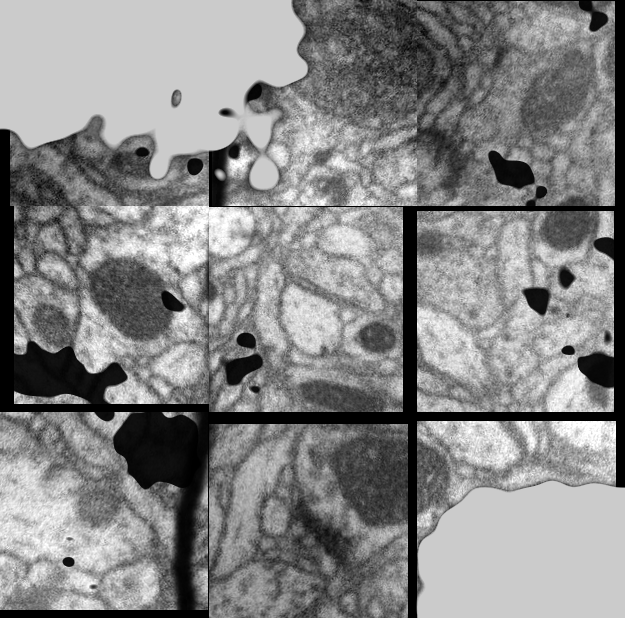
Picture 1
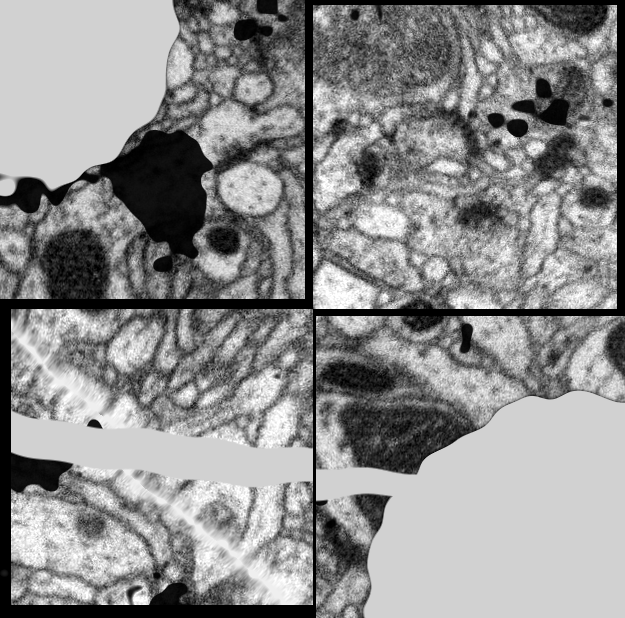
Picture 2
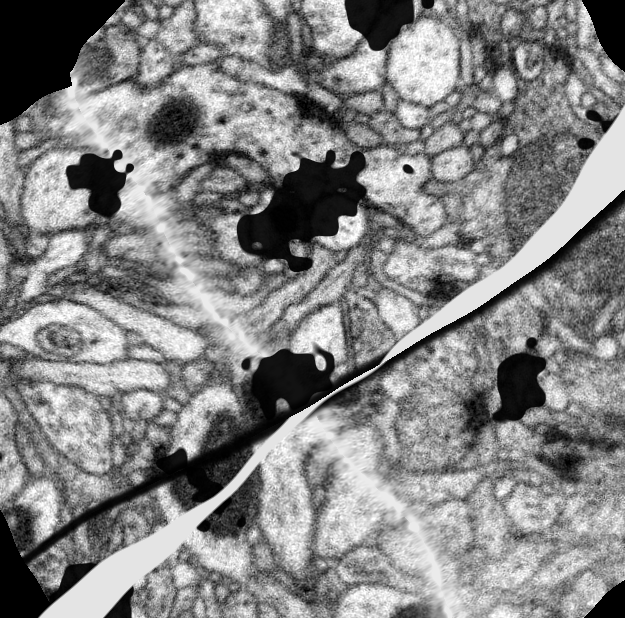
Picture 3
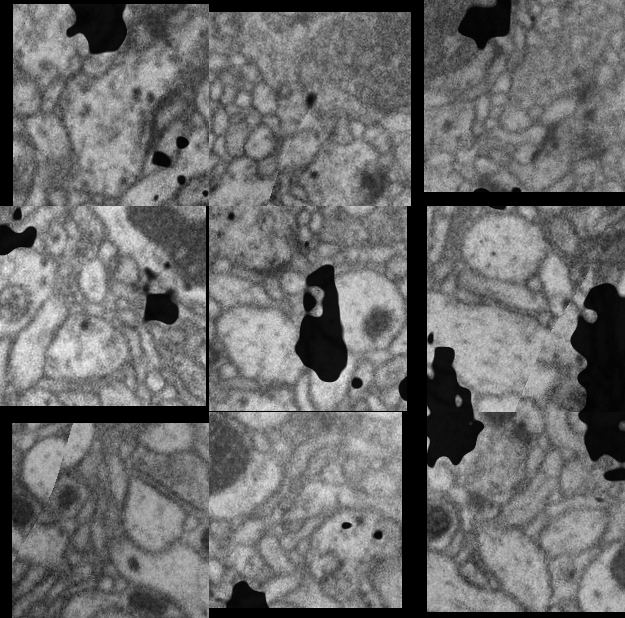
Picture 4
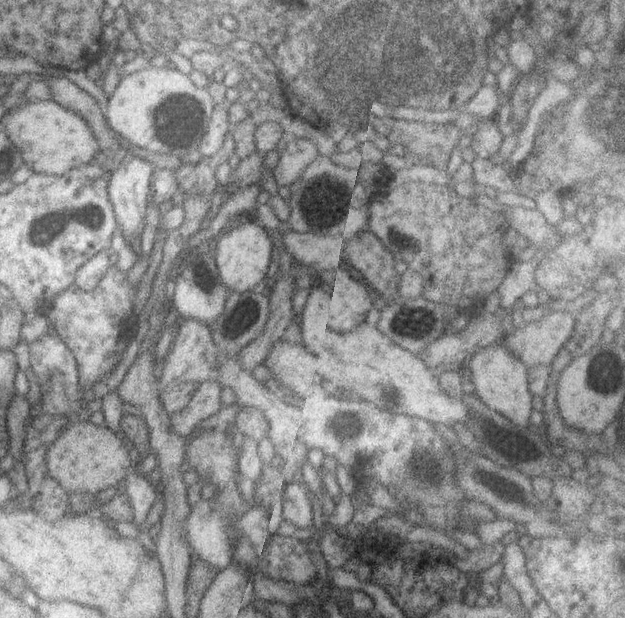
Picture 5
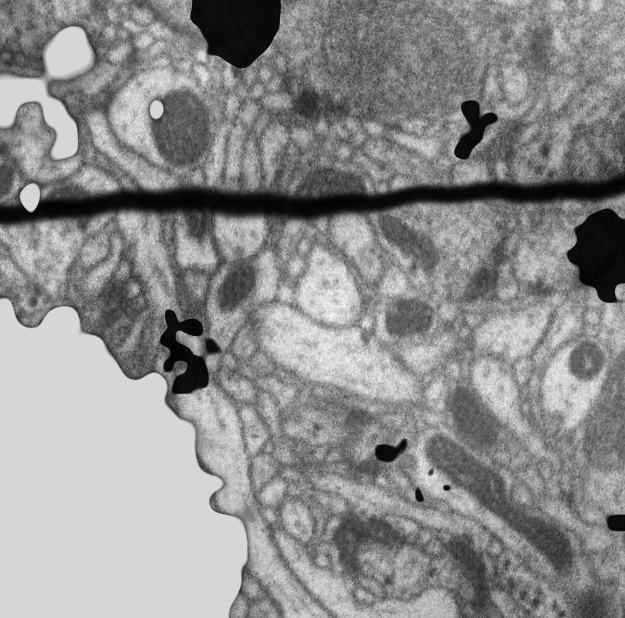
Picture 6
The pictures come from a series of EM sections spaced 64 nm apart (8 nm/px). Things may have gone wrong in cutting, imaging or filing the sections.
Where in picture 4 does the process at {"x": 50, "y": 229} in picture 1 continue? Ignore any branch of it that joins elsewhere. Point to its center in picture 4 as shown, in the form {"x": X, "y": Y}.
{"x": 26, "y": 99}

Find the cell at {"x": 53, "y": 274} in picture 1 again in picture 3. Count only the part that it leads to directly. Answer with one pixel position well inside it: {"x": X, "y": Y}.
{"x": 155, "y": 65}

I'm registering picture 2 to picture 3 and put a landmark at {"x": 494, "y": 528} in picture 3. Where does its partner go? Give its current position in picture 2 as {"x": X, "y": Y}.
{"x": 590, "y": 238}

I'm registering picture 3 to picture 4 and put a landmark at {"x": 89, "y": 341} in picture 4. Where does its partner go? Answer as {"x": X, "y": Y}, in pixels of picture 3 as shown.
{"x": 83, "y": 423}

